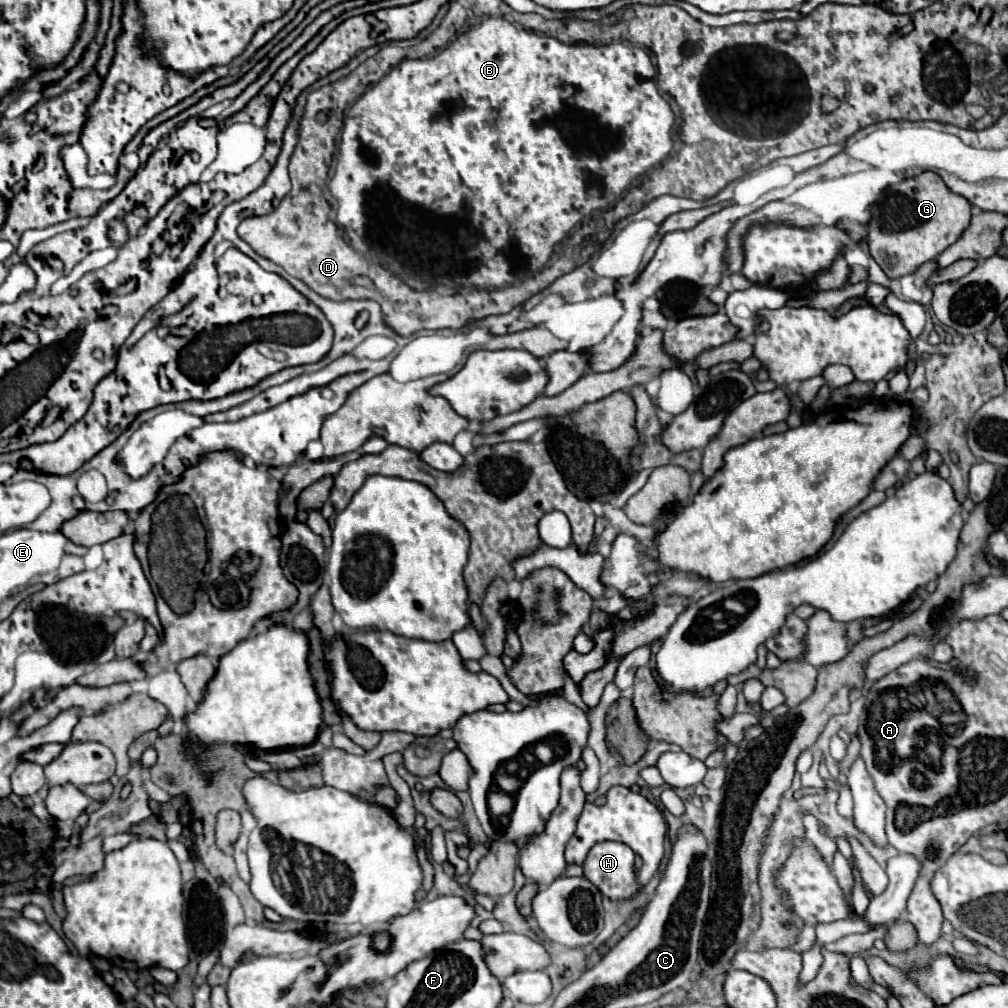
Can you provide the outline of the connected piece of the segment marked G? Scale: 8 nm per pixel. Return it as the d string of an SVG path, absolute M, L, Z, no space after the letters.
M922 172L920 176L892 184L872 206L872 218L866 226L870 254L888 278L912 274L920 264L934 260L960 238L962 230L970 224L970 208L970 202L950 192L936 172Z

